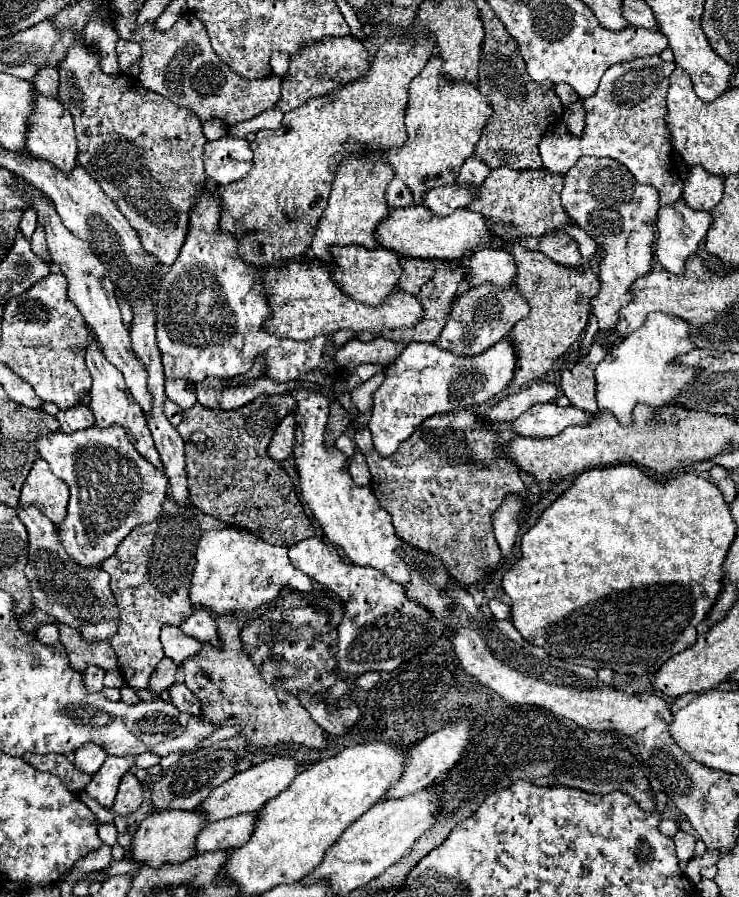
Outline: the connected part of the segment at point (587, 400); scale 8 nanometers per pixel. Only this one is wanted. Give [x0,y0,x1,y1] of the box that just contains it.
[561,344,605,412]

